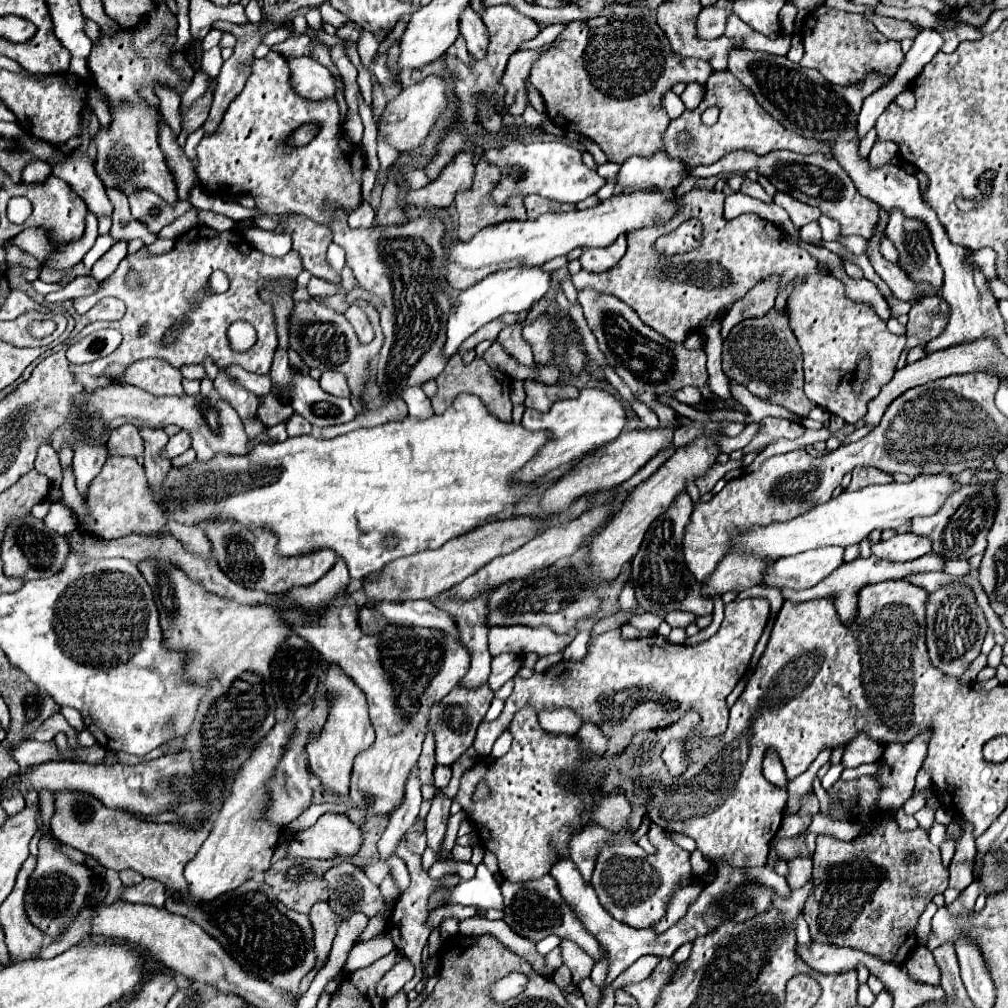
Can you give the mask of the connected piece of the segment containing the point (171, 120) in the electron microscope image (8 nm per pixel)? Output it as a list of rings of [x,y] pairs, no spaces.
[[[167,86],[157,88],[157,96],[159,96],[159,100],[161,100],[159,110],[161,110],[165,122],[171,126],[171,130],[173,130],[175,136],[178,137],[179,132],[181,132],[181,114],[179,114],[181,96],[179,96],[175,90],[167,88]]]

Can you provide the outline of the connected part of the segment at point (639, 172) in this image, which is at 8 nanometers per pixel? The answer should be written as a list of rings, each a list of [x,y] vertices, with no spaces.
[[[659,152],[651,158],[631,156],[623,162],[619,170],[619,184],[625,192],[641,188],[663,188],[671,190],[681,184],[685,178],[685,166],[679,160],[669,158],[665,152]]]

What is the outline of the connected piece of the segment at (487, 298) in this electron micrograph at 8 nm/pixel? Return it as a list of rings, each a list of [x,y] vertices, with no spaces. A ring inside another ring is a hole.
[[[519,266],[519,268],[509,268],[509,270],[499,270],[495,274],[489,274],[487,278],[483,278],[475,286],[463,290],[457,296],[457,304],[449,316],[445,354],[453,356],[459,348],[459,344],[465,338],[469,338],[485,322],[491,322],[505,312],[519,314],[519,312],[529,310],[539,298],[545,296],[549,286],[551,286],[551,272],[545,272],[541,266]]]

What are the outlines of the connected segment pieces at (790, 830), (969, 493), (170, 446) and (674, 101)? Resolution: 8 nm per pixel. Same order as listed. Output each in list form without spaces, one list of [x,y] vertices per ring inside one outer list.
[[[793,814],[793,816],[785,818],[783,824],[781,824],[781,838],[789,838],[789,836],[801,834],[803,830],[807,830],[809,822],[811,822],[811,816],[809,816],[809,814],[807,814],[807,816]]]
[[[963,486],[957,490],[937,514],[925,518],[913,518],[911,532],[917,536],[925,536],[931,540],[931,552],[941,558],[971,558],[985,550],[987,546],[987,530],[991,528],[995,512],[995,494],[993,486]]]
[[[179,432],[179,434],[175,434],[173,438],[169,438],[169,442],[167,442],[167,446],[163,448],[163,456],[165,458],[169,458],[169,460],[173,460],[175,456],[179,456],[179,454],[183,454],[187,448],[191,446],[191,440],[189,440],[189,436],[187,436],[187,432]]]
[[[667,92],[665,96],[663,96],[663,108],[667,110],[667,114],[669,114],[669,118],[677,118],[683,110],[685,110],[685,106],[683,106],[683,102],[681,102],[681,98],[675,94],[675,92]]]

